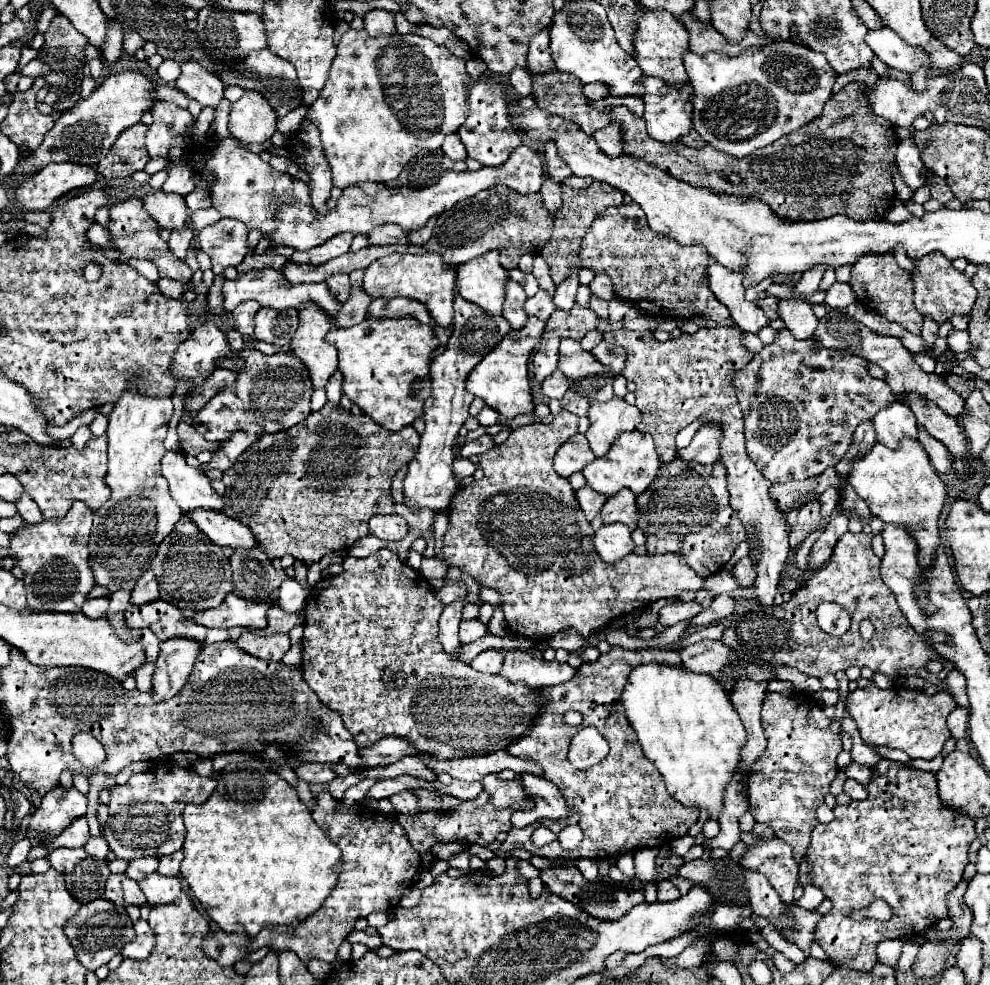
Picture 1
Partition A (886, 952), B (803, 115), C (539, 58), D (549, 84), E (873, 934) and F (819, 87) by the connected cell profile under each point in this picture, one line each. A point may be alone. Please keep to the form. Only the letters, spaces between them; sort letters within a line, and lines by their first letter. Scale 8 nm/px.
A
B F
C
D
E

